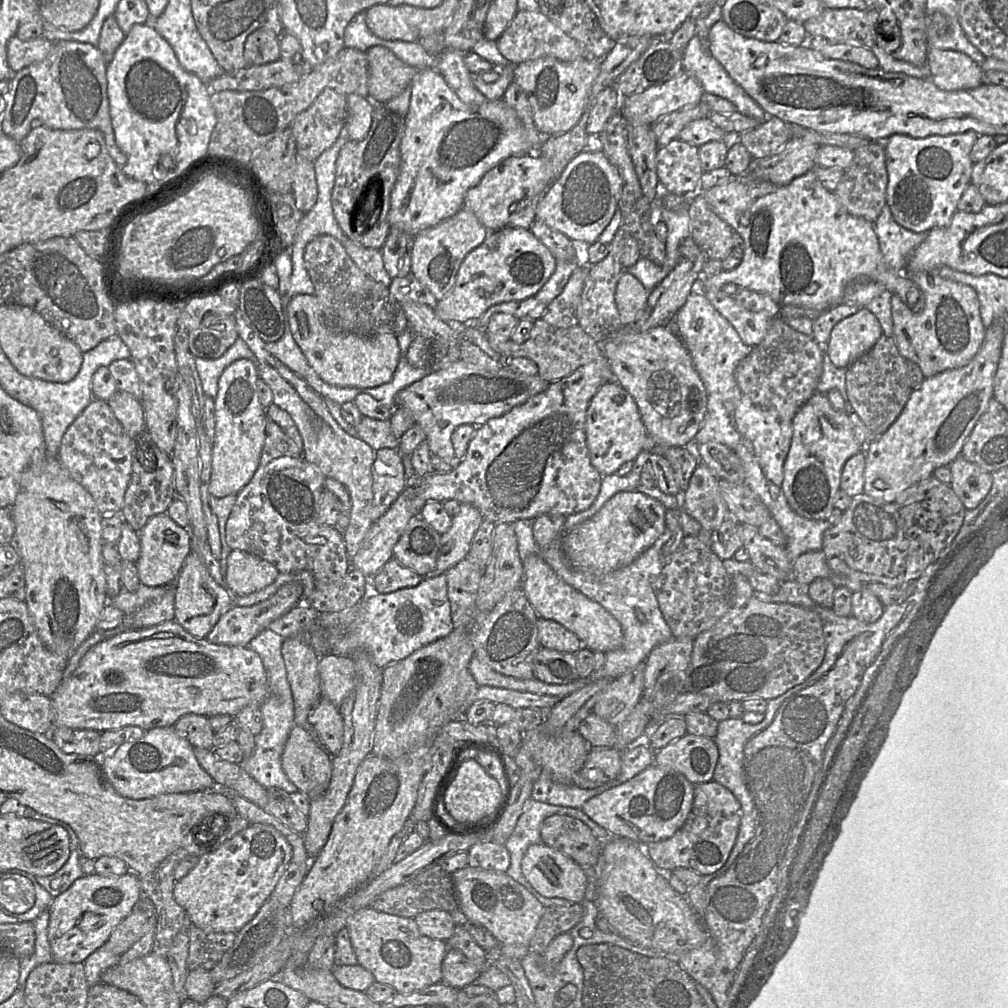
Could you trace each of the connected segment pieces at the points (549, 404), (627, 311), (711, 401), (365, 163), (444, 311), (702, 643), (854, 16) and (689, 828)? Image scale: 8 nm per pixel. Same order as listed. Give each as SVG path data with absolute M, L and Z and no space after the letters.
M602 353L574 373L549 384L543 392L510 411L476 426L465 456L447 473L430 471L415 479L416 497L422 501L457 500L476 507L493 523L534 520L544 514L569 516L588 509L596 500L603 475L592 465L586 444L586 412L590 400L604 384L615 381L609 362Z
M623 272L618 280L615 303L622 327L635 322L648 301L649 291L628 272Z
M697 289L677 312L674 327L692 357L707 394L707 413L694 440L698 444L721 443L736 453L745 471L745 484L759 496L785 534L784 548L792 562L803 553L821 550L823 535L832 525L827 520L812 520L796 513L782 489L784 463L793 436L792 421L782 419L775 410L755 405L736 382L735 369L752 347L743 343L733 325Z
M375 103L372 124L363 140L349 140L340 150L336 161L332 207L335 218L345 235L367 247L381 250L389 233L388 214L391 191L397 180L406 117L390 110L385 103Z
M506 226L488 231L484 242L466 255L454 286L444 298L437 301L434 311L445 322L475 320L493 305L534 297L550 279L555 268L556 259L529 229Z
M752 595L741 607L733 607L693 643L685 691L706 695L714 701L742 701L747 698L776 698L803 683L822 664L825 656L823 623L820 616L790 603L764 602Z
M824 8L802 25L808 39L820 36L831 43L853 43L872 49L876 45L877 20L875 10Z
M712 780L694 785L692 809L685 824L670 838L644 847L653 864L662 871L687 868L700 876L718 871L726 863L736 842L741 822L741 806L723 785Z

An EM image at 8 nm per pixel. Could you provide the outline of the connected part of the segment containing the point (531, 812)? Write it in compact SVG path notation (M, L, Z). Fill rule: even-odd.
M529 798L524 803L524 809L513 833L505 843L510 853L510 865L506 874L525 887L540 903L541 899L538 895L542 898L550 898L539 894L527 881L522 873L521 861L530 845L543 842L541 839L542 823L544 819L554 814L568 815L581 820L603 843L613 838L613 835L589 818L580 808L556 806Z

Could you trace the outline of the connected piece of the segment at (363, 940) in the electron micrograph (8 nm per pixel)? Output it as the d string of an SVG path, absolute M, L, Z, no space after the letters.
M366 907L349 917L346 928L358 964L370 971L376 982L387 984L401 994L410 994L441 983L442 961L449 948L445 941L422 935L414 918Z

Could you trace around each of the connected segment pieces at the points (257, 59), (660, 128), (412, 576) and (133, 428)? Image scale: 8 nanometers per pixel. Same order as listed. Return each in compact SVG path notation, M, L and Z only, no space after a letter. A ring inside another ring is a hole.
M260 28L245 41L244 57L247 65L263 65L280 59L280 40L271 30Z
M700 101L660 118L651 126L659 148L678 139L682 129L690 122L708 118L710 113L710 108L703 101Z
M391 558L372 577L368 577L368 586L374 593L390 593L401 588L417 586L423 577L405 567L395 558Z
M117 390L107 403L130 438L146 429L142 403L131 394Z

